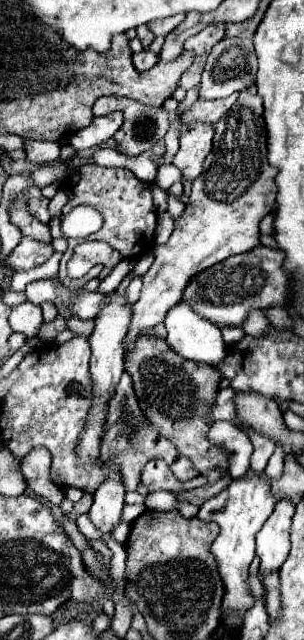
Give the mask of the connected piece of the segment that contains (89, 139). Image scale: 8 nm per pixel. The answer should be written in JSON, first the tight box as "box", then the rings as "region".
{"box":[69,112,123,150],"region":[[[113,112],[109,116],[101,116],[101,118],[93,118],[91,126],[75,132],[69,136],[69,144],[75,150],[85,150],[85,148],[93,148],[101,142],[105,142],[107,138],[111,138],[119,128],[121,128],[123,116],[121,112]]]}

